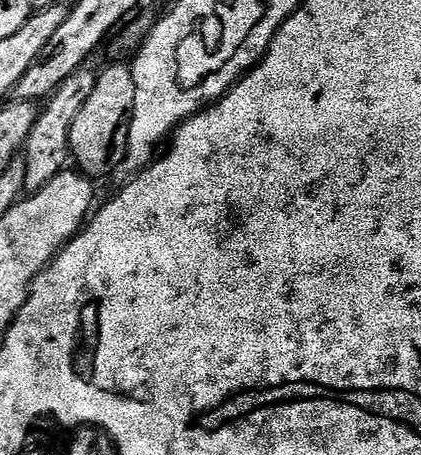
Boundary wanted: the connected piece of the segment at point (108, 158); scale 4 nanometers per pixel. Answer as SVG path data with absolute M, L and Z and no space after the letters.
M117 61L114 67L109 67L104 72L98 74L95 81L95 89L91 89L91 97L83 101L83 109L79 109L79 114L75 116L75 121L71 125L69 134L69 154L76 170L86 177L93 175L105 175L109 170L116 168L120 164L125 153L125 142L129 132L129 118L133 115L133 102L135 101L135 77L124 62Z

